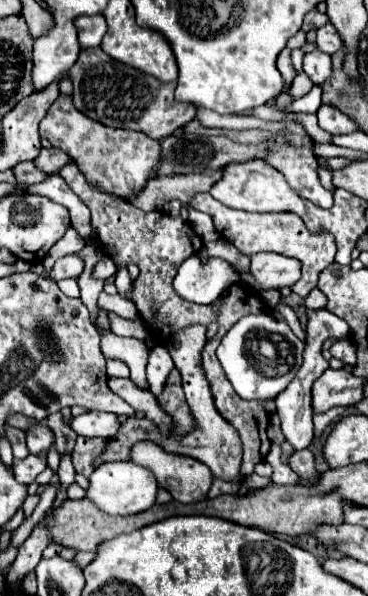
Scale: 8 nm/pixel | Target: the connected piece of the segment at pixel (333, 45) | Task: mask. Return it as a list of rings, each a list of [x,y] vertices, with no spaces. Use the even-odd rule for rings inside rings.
[[[325,24],[325,26],[321,26],[321,28],[317,30],[317,48],[319,48],[321,52],[333,54],[333,52],[337,52],[341,46],[343,46],[343,42],[341,42],[337,30],[333,28],[333,24]]]

